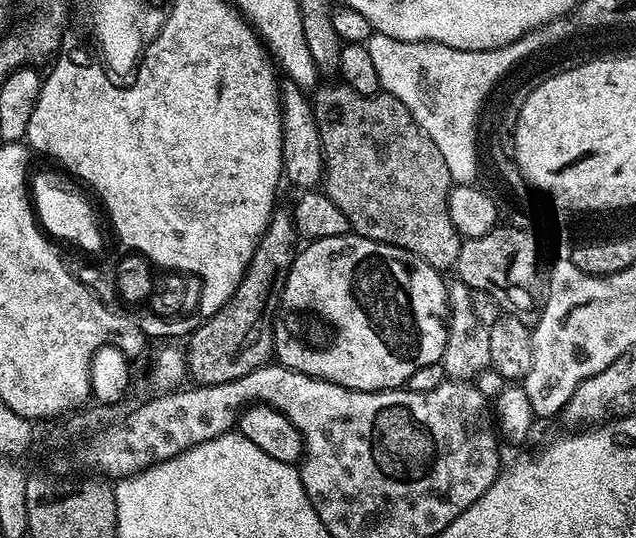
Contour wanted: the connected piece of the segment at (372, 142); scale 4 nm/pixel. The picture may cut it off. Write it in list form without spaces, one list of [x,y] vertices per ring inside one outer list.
[[[319,85],[312,94],[314,119],[324,167],[324,192],[350,218],[350,229],[361,238],[371,238],[389,246],[399,246],[409,254],[425,260],[439,272],[454,268],[464,241],[454,230],[449,218],[447,197],[452,183],[448,164],[440,156],[440,148],[416,124],[412,112],[400,104],[391,94],[361,94],[351,86]]]

